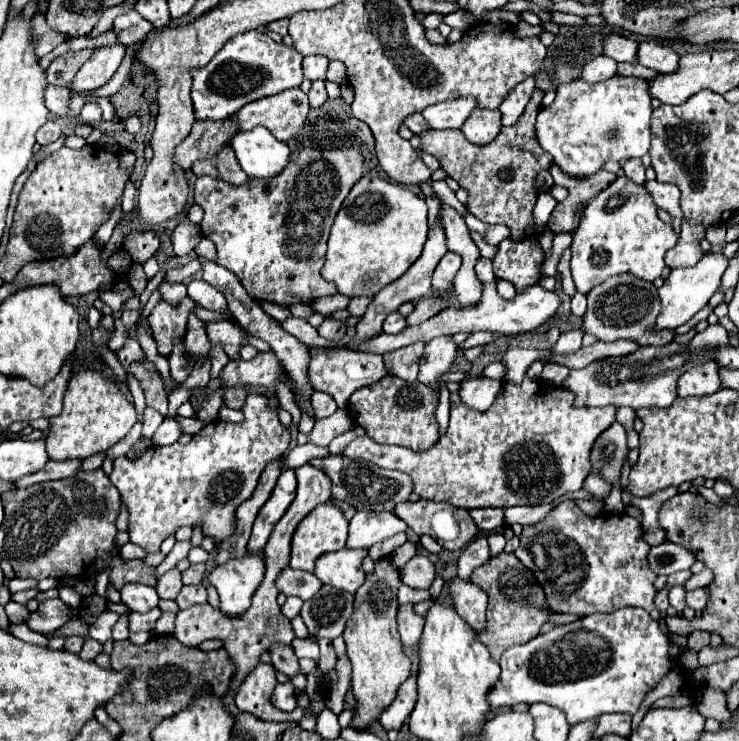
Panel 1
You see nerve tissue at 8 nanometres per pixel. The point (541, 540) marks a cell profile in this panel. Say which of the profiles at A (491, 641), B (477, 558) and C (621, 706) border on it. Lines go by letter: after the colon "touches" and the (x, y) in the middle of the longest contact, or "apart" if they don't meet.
A: touches (536, 581)
B: apart
C: touches (617, 610)

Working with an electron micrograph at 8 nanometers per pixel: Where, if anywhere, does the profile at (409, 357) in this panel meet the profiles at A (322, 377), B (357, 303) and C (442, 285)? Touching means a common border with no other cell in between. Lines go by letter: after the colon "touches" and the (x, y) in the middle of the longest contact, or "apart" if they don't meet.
A: touches (386, 365)
B: apart
C: apart

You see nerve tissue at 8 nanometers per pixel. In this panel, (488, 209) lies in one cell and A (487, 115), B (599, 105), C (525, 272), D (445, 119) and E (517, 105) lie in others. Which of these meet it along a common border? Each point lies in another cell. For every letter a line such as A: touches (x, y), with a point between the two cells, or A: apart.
A: touches (479, 144)
B: touches (544, 150)
C: touches (523, 238)
D: touches (446, 128)
E: touches (523, 111)

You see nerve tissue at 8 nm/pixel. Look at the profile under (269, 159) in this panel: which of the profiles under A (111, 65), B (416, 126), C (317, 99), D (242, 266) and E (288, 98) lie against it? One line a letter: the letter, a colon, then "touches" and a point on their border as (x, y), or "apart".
A: apart
B: apart
C: apart
D: touches (278, 174)
E: touches (267, 130)

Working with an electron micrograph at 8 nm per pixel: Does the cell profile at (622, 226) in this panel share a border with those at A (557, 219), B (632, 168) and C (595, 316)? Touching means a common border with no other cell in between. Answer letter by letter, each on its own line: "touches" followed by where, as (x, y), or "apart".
A: touches (589, 203)
B: touches (631, 179)
C: touches (619, 275)

